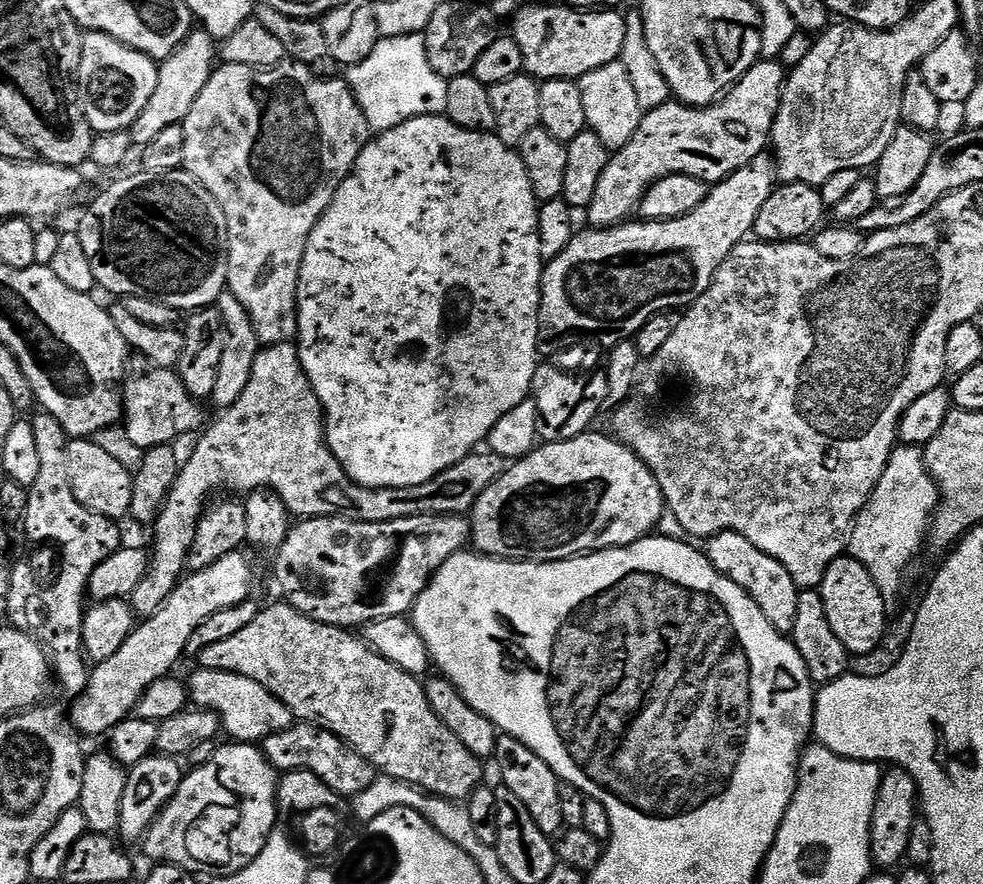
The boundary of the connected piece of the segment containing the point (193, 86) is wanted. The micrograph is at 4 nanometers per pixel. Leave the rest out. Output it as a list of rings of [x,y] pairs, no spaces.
[[[193,30],[174,54],[170,54],[159,65],[158,86],[154,86],[154,94],[150,97],[150,102],[142,114],[131,126],[132,143],[137,149],[143,150],[162,134],[162,130],[170,130],[170,126],[175,124],[183,125],[186,114],[190,114],[190,106],[198,99],[198,94],[202,94],[202,86],[210,82],[214,71],[212,59],[218,56],[218,48],[209,32],[203,30]]]

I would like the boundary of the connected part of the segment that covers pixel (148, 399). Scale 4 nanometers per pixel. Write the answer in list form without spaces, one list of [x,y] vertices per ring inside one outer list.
[[[155,366],[145,367],[145,372],[129,375],[122,385],[124,393],[124,414],[122,427],[135,445],[145,450],[163,444],[175,445],[179,436],[187,432],[199,433],[205,427],[204,412],[201,401],[195,400],[186,390],[186,386],[180,381],[179,375],[170,368],[157,368]]]

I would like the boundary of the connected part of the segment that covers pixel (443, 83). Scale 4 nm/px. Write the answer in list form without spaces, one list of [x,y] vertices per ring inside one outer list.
[[[421,34],[381,38],[370,58],[351,65],[347,72],[347,82],[356,95],[358,106],[362,106],[362,114],[366,114],[366,122],[373,133],[402,126],[402,122],[419,116],[439,116],[446,110],[448,81],[436,73],[434,66],[430,66],[426,42]]]

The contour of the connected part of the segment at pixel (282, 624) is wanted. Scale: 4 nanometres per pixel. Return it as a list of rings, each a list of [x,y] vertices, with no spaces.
[[[287,602],[279,603],[272,604],[269,608],[266,608],[266,606],[261,607],[253,622],[243,627],[238,634],[233,634],[230,638],[223,639],[222,642],[217,642],[202,649],[198,657],[199,667],[213,668],[223,672],[242,674],[246,678],[254,678],[254,682],[258,682],[258,686],[266,686],[266,690],[270,690],[270,694],[274,694],[274,698],[284,700],[297,721],[330,730],[335,736],[346,741],[351,748],[358,750],[358,754],[362,754],[364,758],[375,766],[377,773],[389,776],[395,780],[401,780],[407,784],[414,784],[418,788],[423,788],[426,792],[431,792],[433,796],[441,796],[447,800],[464,802],[467,801],[468,797],[477,788],[485,783],[484,768],[480,765],[483,764],[481,757],[472,754],[458,740],[457,735],[441,722],[438,714],[434,714],[434,710],[428,701],[428,689],[417,677],[406,674],[406,670],[394,666],[394,662],[386,662],[386,658],[382,658],[382,654],[375,652],[355,631],[346,628],[335,628],[332,624],[320,624],[318,621],[304,616],[297,608],[292,607],[291,604]]]

